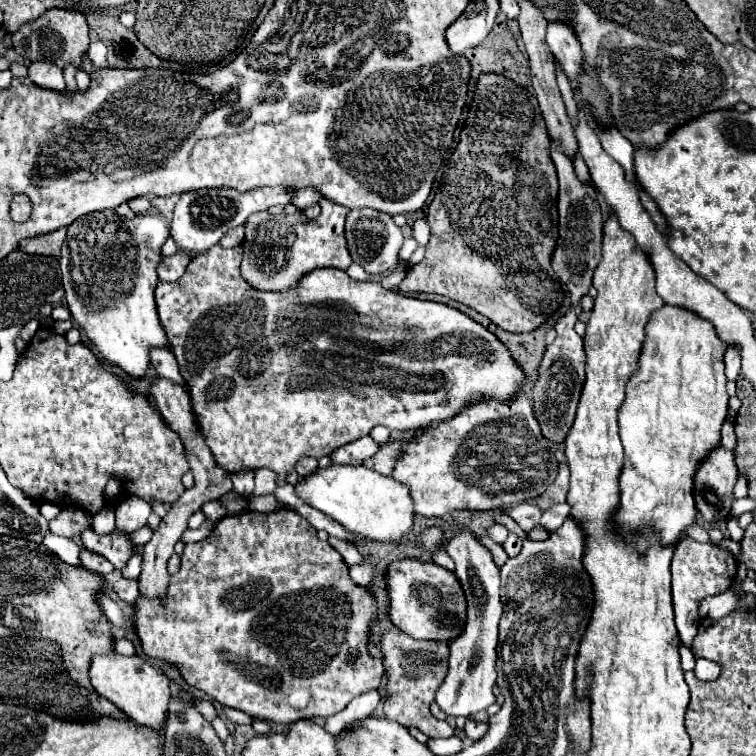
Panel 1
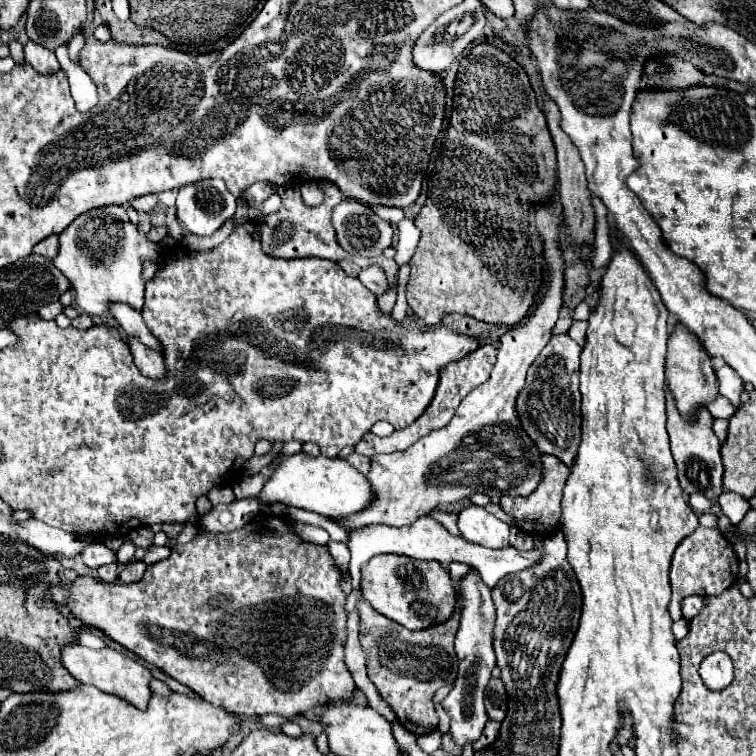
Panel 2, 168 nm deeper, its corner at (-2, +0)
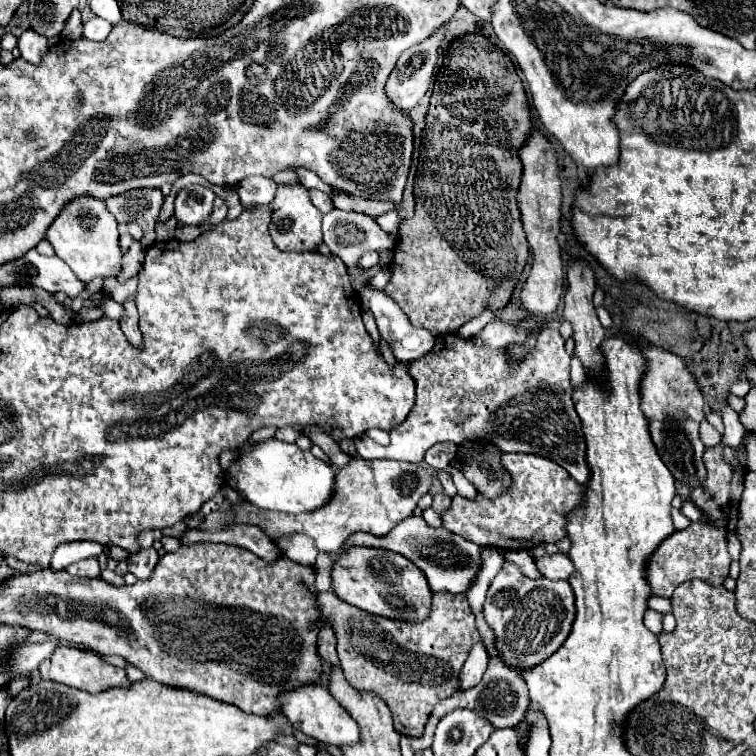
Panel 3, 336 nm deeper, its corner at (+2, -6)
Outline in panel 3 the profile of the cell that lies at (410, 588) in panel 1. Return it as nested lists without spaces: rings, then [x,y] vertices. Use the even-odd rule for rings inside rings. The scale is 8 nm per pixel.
[[[350,547],[332,565],[332,591],[346,603],[388,619],[418,621],[430,613],[432,591],[426,577],[406,557],[374,547]]]

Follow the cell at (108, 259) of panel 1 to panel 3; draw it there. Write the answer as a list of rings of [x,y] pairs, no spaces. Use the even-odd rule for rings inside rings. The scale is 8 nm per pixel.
[[[76,195],[52,221],[46,231],[46,239],[54,247],[56,255],[74,271],[74,275],[88,283],[94,277],[118,277],[122,251],[118,247],[116,219],[106,211],[102,199],[90,195]]]

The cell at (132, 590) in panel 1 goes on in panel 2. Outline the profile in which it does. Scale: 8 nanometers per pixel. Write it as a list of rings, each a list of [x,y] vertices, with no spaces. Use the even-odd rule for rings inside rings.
[[[132,561],[132,563],[126,563],[118,575],[118,583],[120,585],[130,585],[130,583],[136,583],[144,577],[144,571],[146,571],[146,563],[144,561]]]

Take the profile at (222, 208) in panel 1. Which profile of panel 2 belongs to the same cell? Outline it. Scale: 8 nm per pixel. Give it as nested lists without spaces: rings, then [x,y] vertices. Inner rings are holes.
[[[206,179],[206,181],[198,181],[194,185],[184,185],[178,191],[178,199],[176,199],[176,209],[178,209],[178,221],[182,223],[182,227],[198,237],[210,237],[214,235],[230,217],[234,217],[236,213],[236,199],[234,195],[228,191],[226,183],[222,179]]]

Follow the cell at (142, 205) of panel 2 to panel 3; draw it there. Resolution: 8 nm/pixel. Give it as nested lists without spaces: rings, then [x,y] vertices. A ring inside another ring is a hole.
[[[134,189],[112,195],[104,203],[118,223],[138,223],[146,237],[154,239],[154,225],[164,203],[160,189]]]

